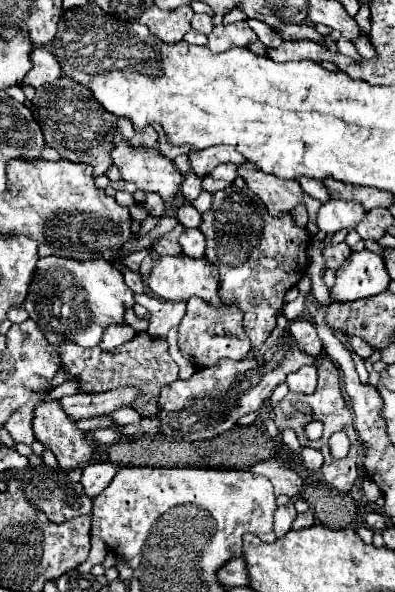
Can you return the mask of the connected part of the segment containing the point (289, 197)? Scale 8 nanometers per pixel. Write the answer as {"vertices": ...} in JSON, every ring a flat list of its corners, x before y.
{"vertices":[[248,163,238,165,238,177,242,177,246,181,246,187,262,199,272,217,292,211,296,205,302,203,304,191,296,179,272,177,270,173,256,171]]}

